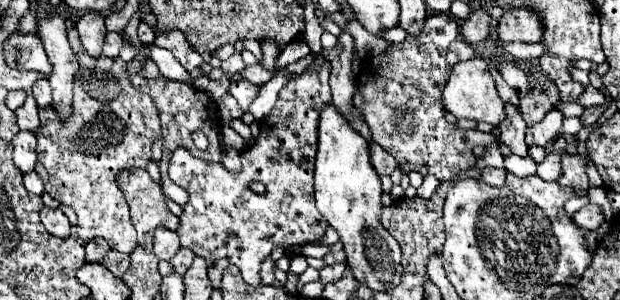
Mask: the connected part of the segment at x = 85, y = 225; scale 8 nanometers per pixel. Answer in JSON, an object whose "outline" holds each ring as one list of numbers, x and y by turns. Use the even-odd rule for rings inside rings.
{"outline":[[76,28,68,30,68,40,78,56,78,72,74,76,74,98,72,98,72,116,60,120,56,110,50,108,38,108,40,126,34,132,36,134,36,174,44,182,44,192,50,194,60,204,68,204,74,208,78,216,78,238,84,242,90,242,94,238,104,238,108,246,116,252,130,254,136,248,136,232,130,222,130,214,126,208,126,200,116,186,116,174,122,168,130,166,146,166,148,160,142,156,142,152,152,152,152,142,160,138,160,116,158,108,152,100,152,96,136,90,128,78,126,62,122,58,108,58,108,56,90,56,82,44]]}

